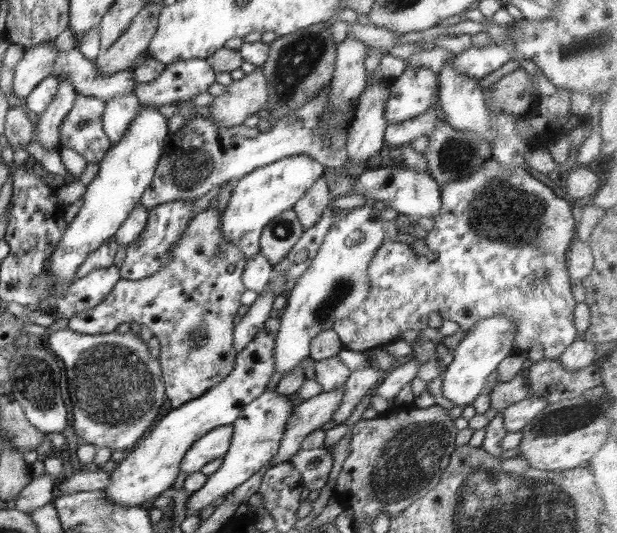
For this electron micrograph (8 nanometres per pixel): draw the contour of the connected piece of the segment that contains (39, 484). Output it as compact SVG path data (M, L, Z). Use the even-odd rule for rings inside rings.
M45 473L33 477L16 497L16 509L29 514L38 507L51 504L53 493L56 492L53 487L55 487L55 479L50 475Z

